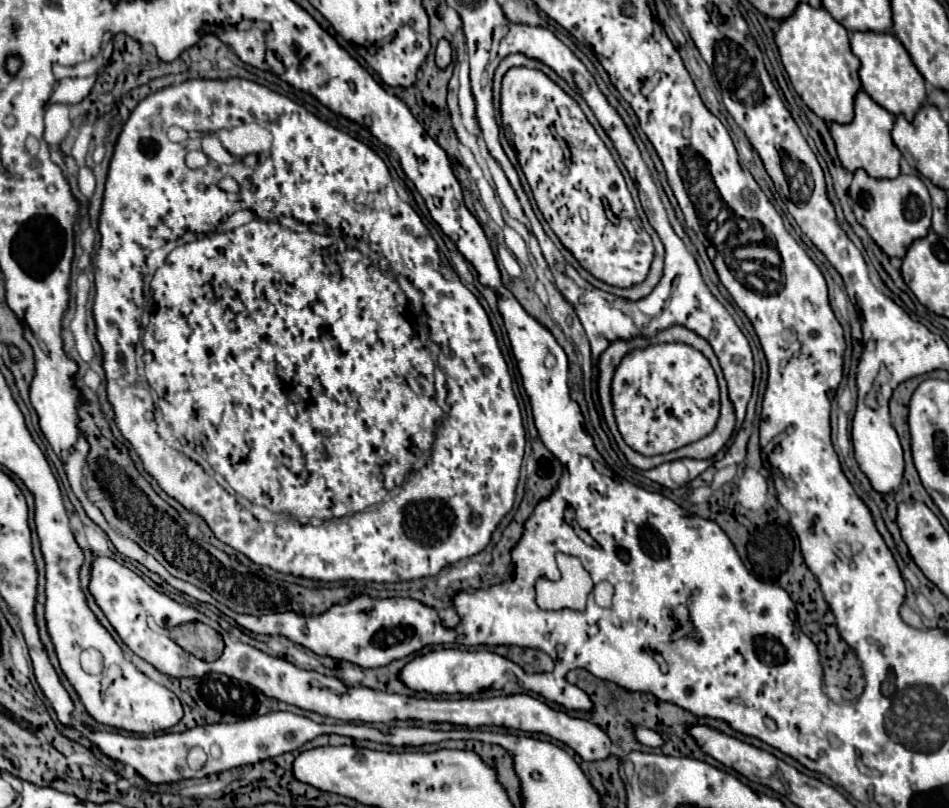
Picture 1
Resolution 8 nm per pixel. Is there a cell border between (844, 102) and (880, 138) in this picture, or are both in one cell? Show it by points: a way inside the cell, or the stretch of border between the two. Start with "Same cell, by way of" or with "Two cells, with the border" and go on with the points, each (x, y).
Two cells, with the border (829, 125), (832, 122), (837, 122), (838, 124), (849, 124), (852, 122), (855, 116), (855, 99), (858, 92), (862, 89)

